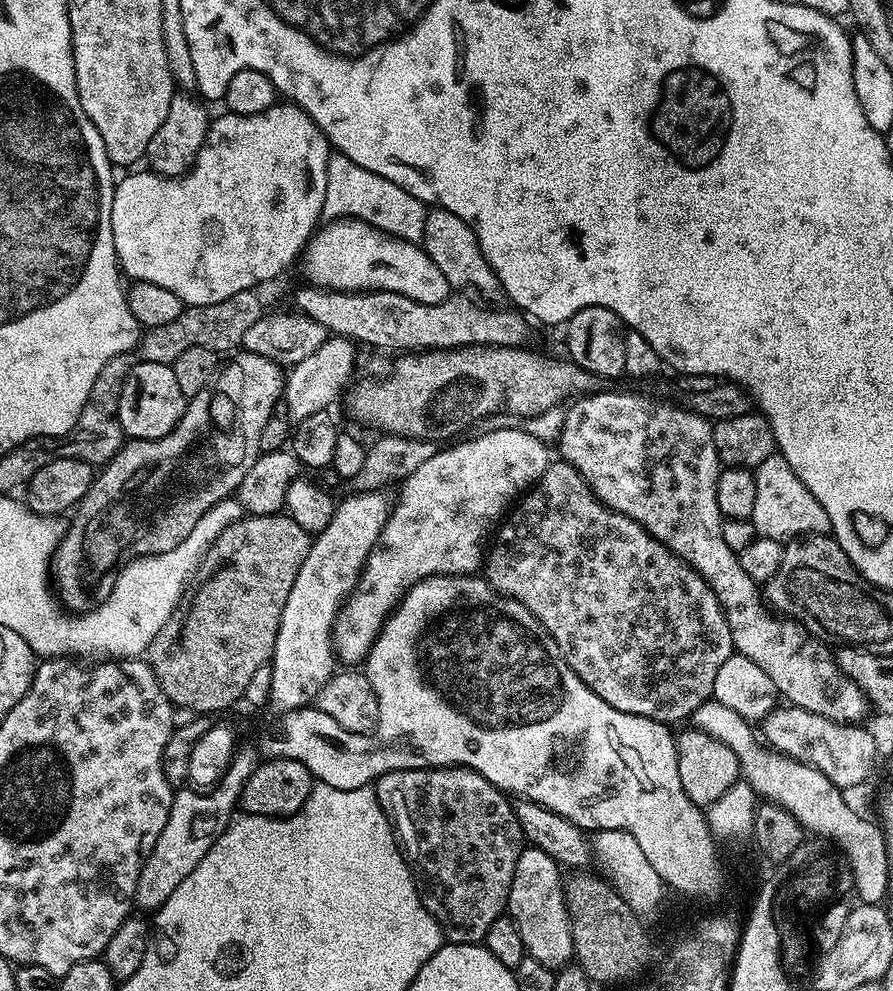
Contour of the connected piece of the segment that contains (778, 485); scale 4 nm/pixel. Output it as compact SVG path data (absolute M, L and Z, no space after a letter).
M780 453L768 455L754 470L757 497L754 498L754 514L751 522L758 538L787 543L805 535L827 535L831 531L829 515L806 486L790 470Z

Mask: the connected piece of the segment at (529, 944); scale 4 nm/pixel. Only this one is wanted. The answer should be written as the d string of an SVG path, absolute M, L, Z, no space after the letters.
M525 846L518 858L518 866L514 866L514 882L510 882L506 909L507 915L511 916L518 926L518 934L522 934L525 953L553 970L563 969L573 959L572 931L568 911L564 905L564 880L562 875L560 876L560 871L562 871L561 865L552 860L550 854L531 846Z

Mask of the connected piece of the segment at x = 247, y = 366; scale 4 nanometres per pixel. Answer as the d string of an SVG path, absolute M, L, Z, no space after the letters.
M237 351L231 357L232 361L225 363L219 369L215 380L209 384L206 390L202 390L199 396L193 396L187 401L184 413L179 422L174 426L174 430L170 434L166 434L160 440L133 440L129 439L127 443L121 447L116 453L116 457L108 461L95 473L90 490L80 500L78 507L75 509L76 517L72 520L72 526L67 527L66 533L63 535L60 547L58 549L58 568L62 570L62 582L66 586L69 594L78 604L87 605L88 588L96 588L103 582L104 576L111 577L113 573L121 567L122 562L129 558L137 556L153 556L162 551L170 551L179 543L196 530L196 523L207 511L209 511L220 500L227 500L232 493L235 493L236 487L242 482L242 478L246 478L246 474L250 470L250 466L254 466L254 462L262 455L260 446L260 435L268 421L273 419L272 412L281 403L284 395L284 385L286 383L286 372L277 361L270 356L263 356L254 352Z

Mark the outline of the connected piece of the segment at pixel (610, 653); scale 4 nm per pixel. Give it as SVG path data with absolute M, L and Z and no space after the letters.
M549 463L542 478L532 485L527 495L511 509L510 515L499 525L491 541L492 548L490 544L487 549L486 563L482 568L489 588L493 593L509 600L516 600L526 610L530 610L530 614L539 622L541 628L556 643L562 658L570 666L570 670L574 670L574 674L578 674L580 681L590 690L594 690L594 694L598 694L602 702L610 702L614 710L622 710L626 714L638 714L651 720L665 722L682 720L686 716L691 717L698 706L713 699L714 677L718 675L722 662L726 662L726 658L734 655L732 631L727 618L724 617L724 609L720 607L718 598L710 590L708 583L685 560L681 560L665 544L658 542L641 524L601 504L589 491L587 484L572 464L559 463Z

